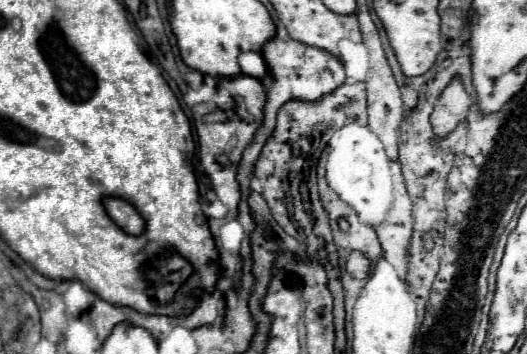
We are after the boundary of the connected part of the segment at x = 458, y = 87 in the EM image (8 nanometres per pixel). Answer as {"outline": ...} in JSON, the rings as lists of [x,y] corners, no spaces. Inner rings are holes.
{"outline":[[[452,81],[440,99],[436,101],[434,115],[432,115],[432,129],[438,137],[448,135],[456,125],[460,125],[472,105],[472,97],[464,91],[460,81]]]}

